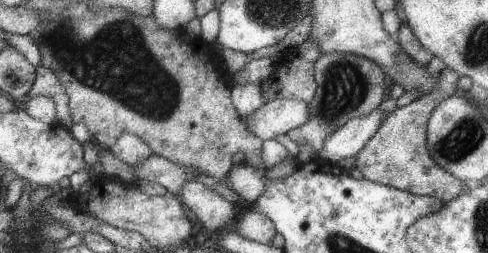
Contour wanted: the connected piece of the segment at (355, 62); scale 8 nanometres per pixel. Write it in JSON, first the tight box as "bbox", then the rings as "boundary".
{"bbox":[286,53,387,155],"boundary":[[[325,53],[315,65],[315,79],[319,85],[315,97],[308,104],[310,117],[305,125],[287,131],[286,135],[298,145],[310,145],[318,155],[328,134],[334,133],[338,127],[344,127],[355,117],[364,117],[372,113],[386,95],[387,75],[379,63],[354,53]]]}

